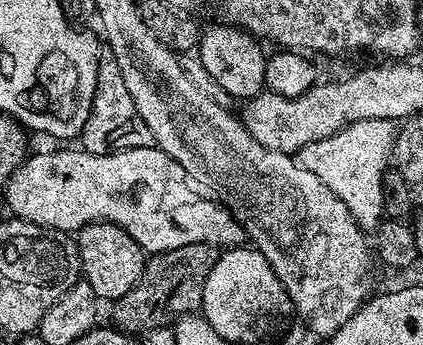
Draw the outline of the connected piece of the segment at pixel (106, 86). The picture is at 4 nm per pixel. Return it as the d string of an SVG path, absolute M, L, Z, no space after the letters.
M110 57L98 60L95 67L95 92L89 109L89 117L81 132L82 150L94 155L111 155L114 151L128 151L152 146L149 125L133 105L133 97L129 97L129 88L125 85L125 77L121 77L121 69L117 61Z

